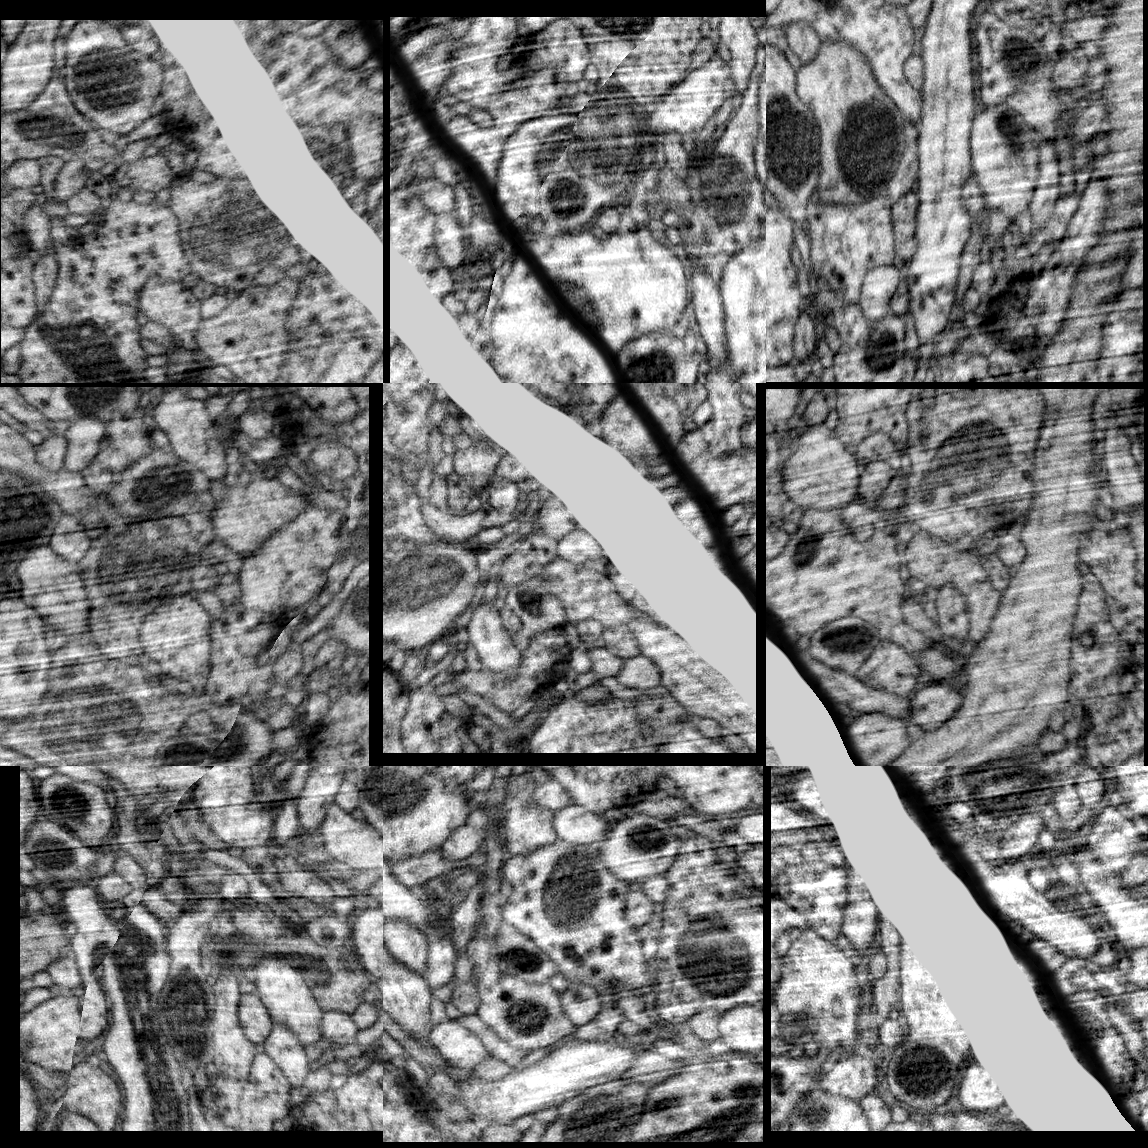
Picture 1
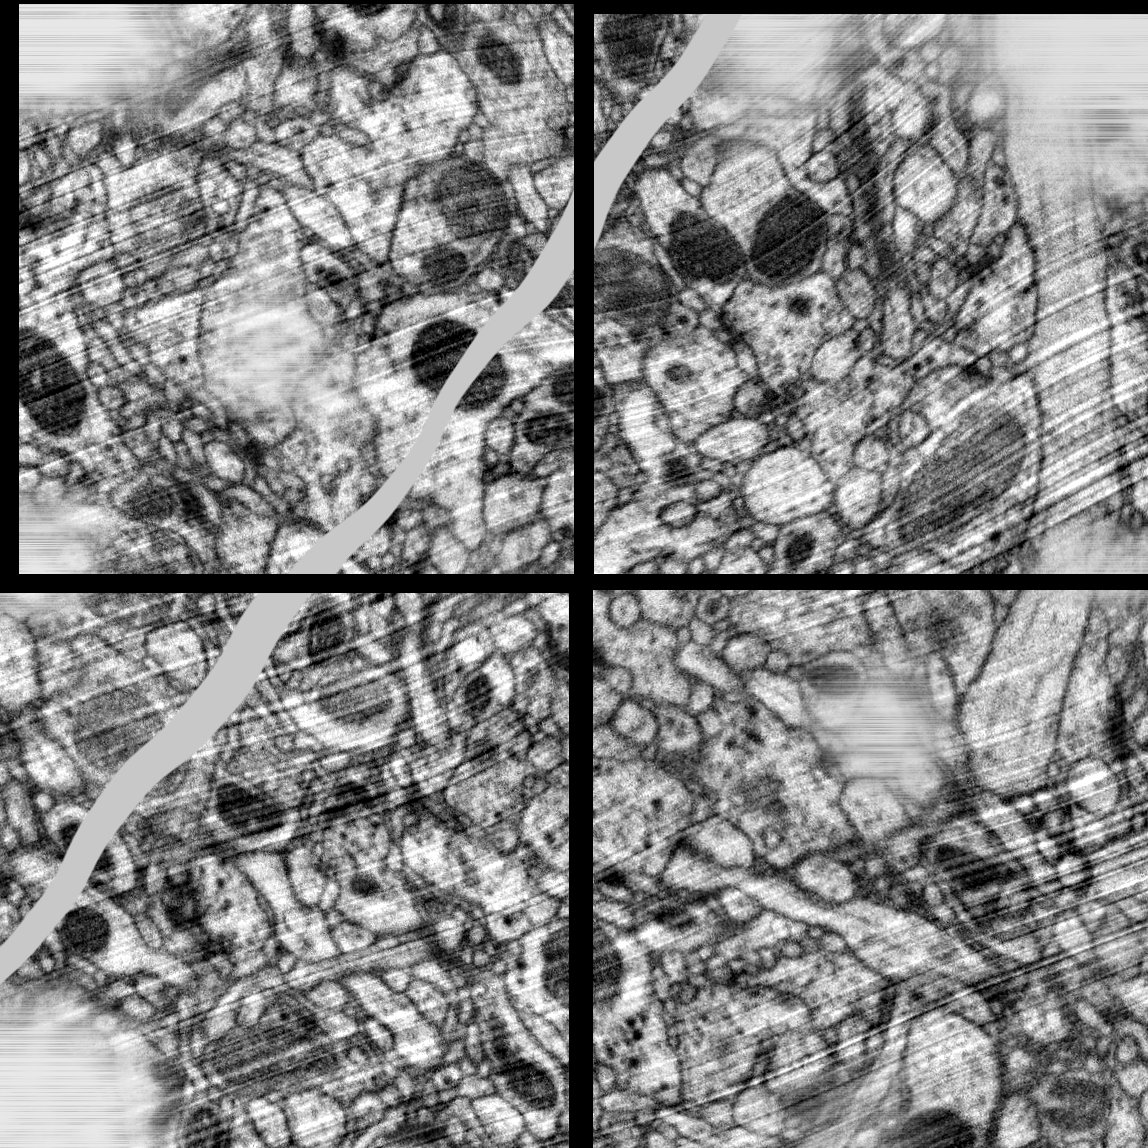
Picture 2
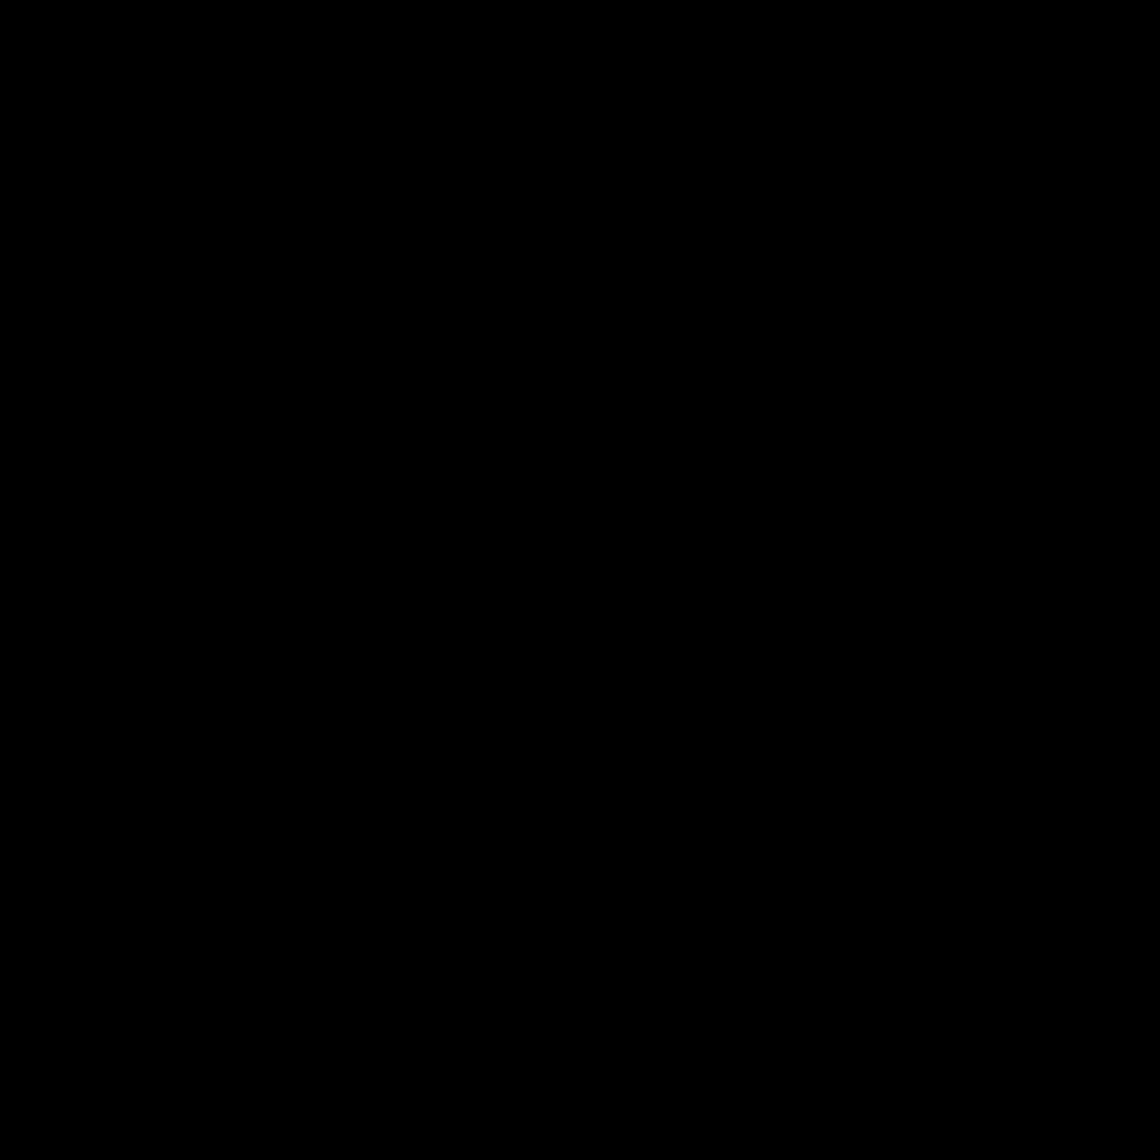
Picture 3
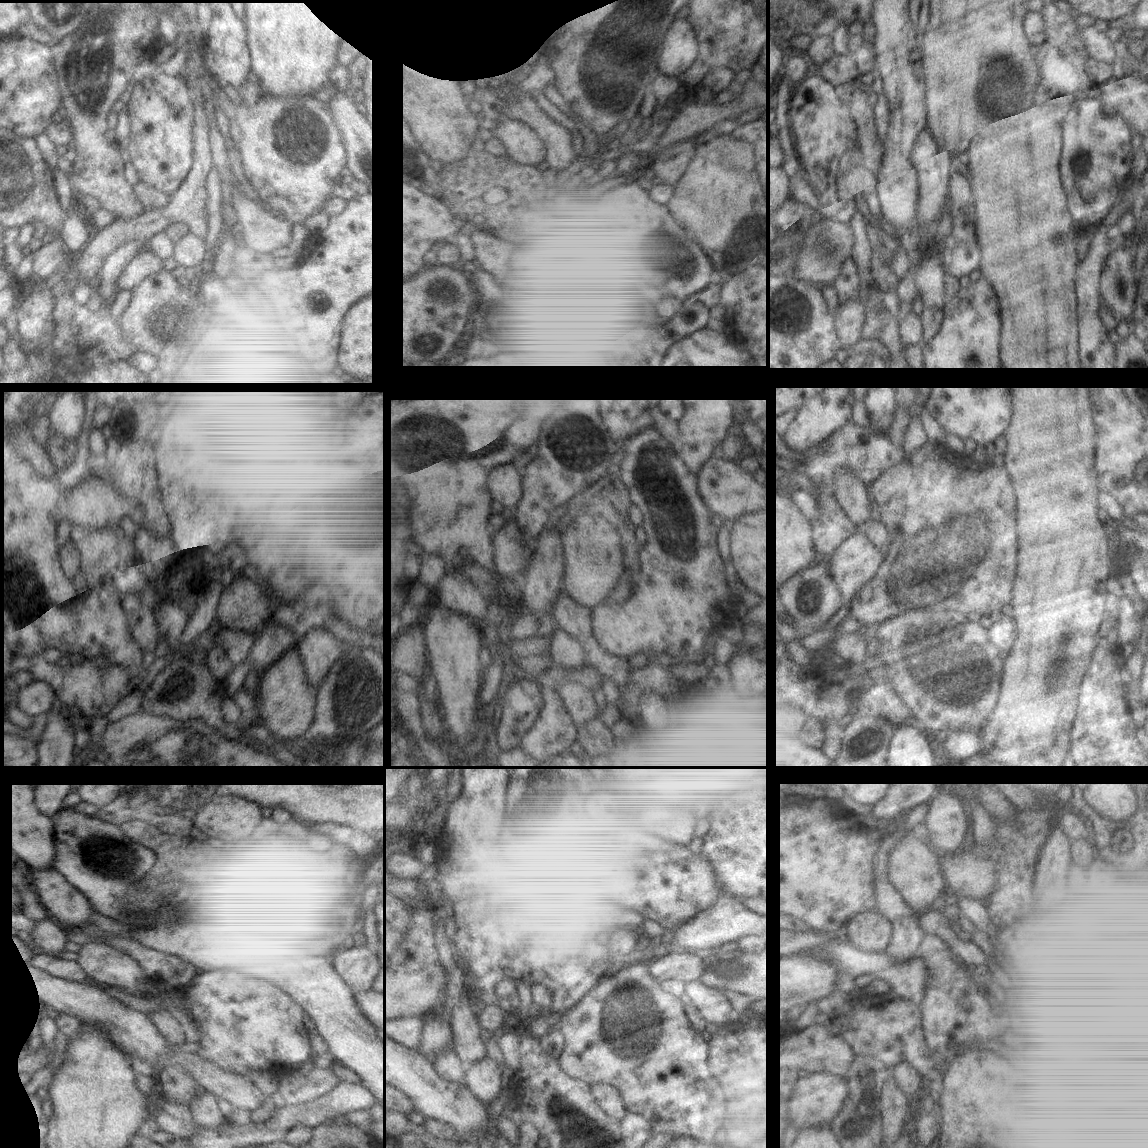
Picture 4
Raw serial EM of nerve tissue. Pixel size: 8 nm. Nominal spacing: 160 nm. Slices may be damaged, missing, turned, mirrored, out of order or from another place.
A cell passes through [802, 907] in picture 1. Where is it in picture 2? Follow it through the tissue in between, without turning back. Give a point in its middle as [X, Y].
[834, 985]

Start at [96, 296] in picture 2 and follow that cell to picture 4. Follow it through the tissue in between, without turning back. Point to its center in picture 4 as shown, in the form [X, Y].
[68, 413]

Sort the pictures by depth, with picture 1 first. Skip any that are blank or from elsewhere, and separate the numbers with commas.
1, 2, 4

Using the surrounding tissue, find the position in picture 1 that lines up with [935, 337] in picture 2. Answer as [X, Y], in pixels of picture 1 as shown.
[959, 329]

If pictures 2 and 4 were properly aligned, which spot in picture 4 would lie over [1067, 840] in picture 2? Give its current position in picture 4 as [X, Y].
[1088, 853]

